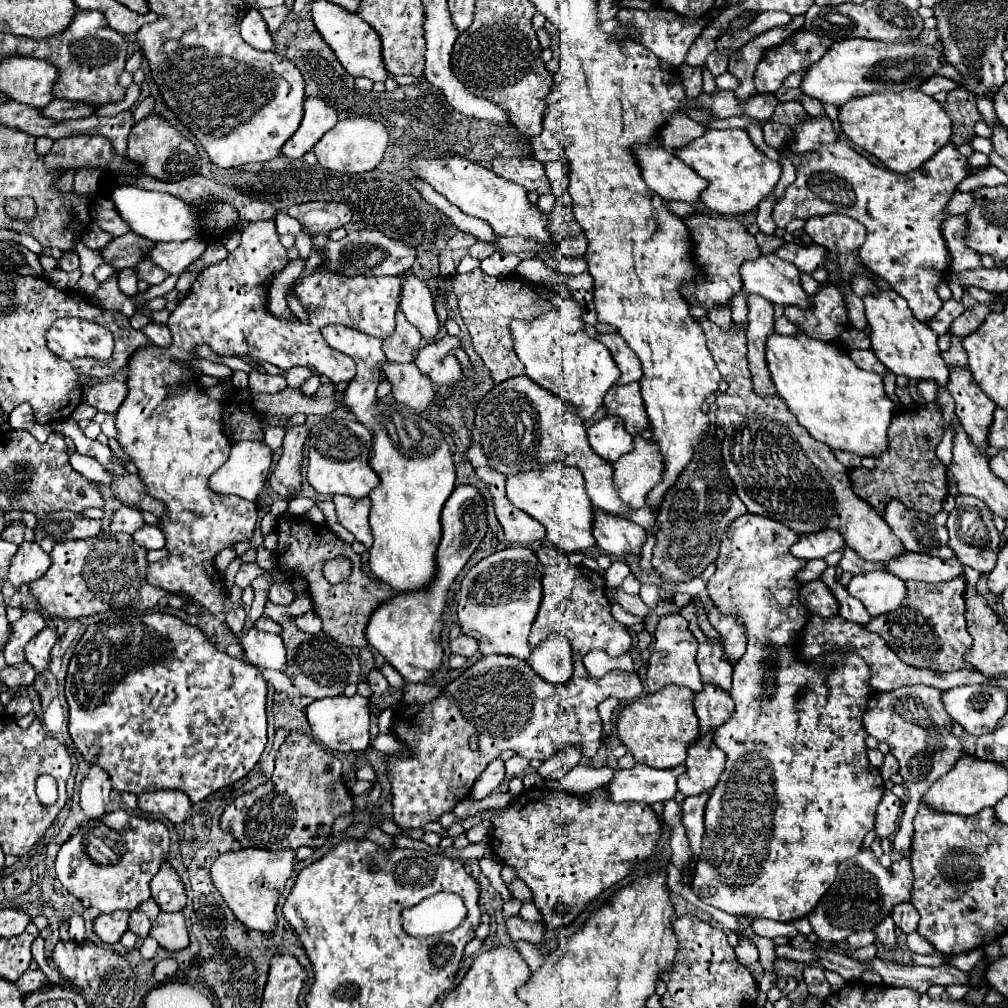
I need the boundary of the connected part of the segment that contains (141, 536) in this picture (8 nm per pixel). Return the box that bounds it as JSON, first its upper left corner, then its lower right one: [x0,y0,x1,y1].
[132,524,166,550]

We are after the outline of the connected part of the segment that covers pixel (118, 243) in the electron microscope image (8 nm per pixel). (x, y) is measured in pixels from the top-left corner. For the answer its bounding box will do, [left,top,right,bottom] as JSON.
[100,232,152,268]

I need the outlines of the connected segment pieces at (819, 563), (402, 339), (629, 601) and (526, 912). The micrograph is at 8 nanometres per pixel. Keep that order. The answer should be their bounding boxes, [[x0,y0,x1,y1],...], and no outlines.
[[796,560,826,582],[384,312,422,362],[616,590,650,618],[520,902,542,922]]

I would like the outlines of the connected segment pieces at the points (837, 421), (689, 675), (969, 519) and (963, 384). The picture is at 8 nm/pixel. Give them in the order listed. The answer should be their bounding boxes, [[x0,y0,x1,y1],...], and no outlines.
[[766,332,894,458],[646,612,704,694],[946,494,1000,574],[948,368,996,448]]

